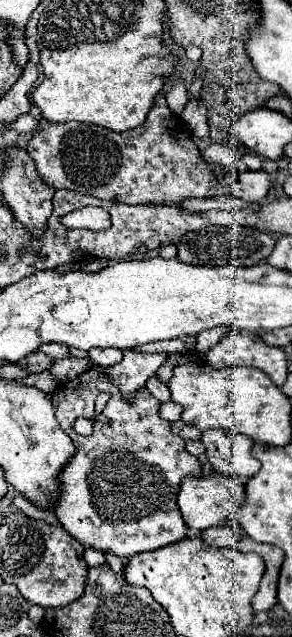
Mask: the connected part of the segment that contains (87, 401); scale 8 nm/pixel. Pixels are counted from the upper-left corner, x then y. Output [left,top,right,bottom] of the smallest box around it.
[51,366,203,558]

